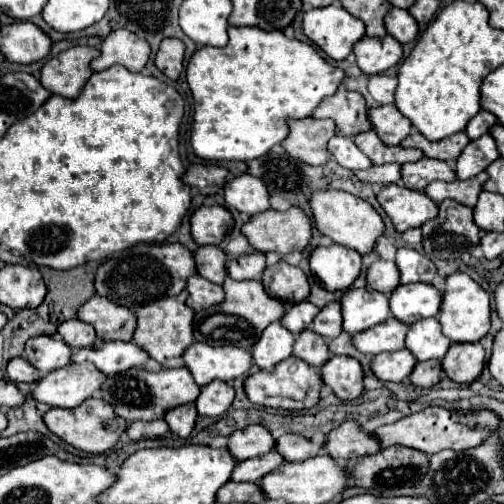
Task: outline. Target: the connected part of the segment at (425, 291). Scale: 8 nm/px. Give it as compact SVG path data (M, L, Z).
M430 283L398 285L390 295L390 311L402 323L416 323L418 319L436 317L442 305L442 291Z

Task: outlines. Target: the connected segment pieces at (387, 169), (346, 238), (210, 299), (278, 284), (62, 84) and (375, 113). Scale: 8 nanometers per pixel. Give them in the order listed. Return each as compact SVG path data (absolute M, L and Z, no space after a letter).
M388 163L388 165L372 165L368 171L356 171L356 177L360 177L366 183L398 183L400 181L400 163Z
M318 191L310 199L312 215L314 215L314 225L316 229L330 237L334 243L344 245L348 249L358 251L360 255L366 255L374 251L378 239L384 235L384 221L378 215L378 211L364 199L354 197L352 193L346 191Z
M200 275L190 277L188 283L186 283L186 289L190 293L186 303L194 311L202 311L202 309L208 309L208 307L218 305L218 303L224 301L224 289L220 285L216 285L216 283L206 281Z
M282 259L276 265L270 293L284 303L300 303L310 295L310 283L300 267L294 267Z
M72 47L58 57L52 57L40 75L40 83L54 95L78 97L92 75L90 61L100 51L94 47Z
M394 103L388 105L380 105L376 109L368 111L368 117L374 125L374 131L378 133L378 137L386 143L386 145L400 145L402 139L406 139L406 135L412 129L410 119L406 119Z

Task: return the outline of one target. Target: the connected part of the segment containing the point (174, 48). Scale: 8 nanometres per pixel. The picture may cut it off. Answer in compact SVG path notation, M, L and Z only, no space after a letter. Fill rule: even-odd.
M164 39L154 63L168 79L176 81L184 69L184 51L186 51L186 45L182 41Z

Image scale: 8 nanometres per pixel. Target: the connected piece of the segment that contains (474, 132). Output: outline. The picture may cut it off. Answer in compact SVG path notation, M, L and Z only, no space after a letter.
M480 111L478 115L474 115L474 117L470 119L470 123L468 123L468 127L466 127L466 135L468 135L470 139L478 139L480 135L488 133L490 127L494 127L496 123L498 123L498 119L496 119L492 113Z

